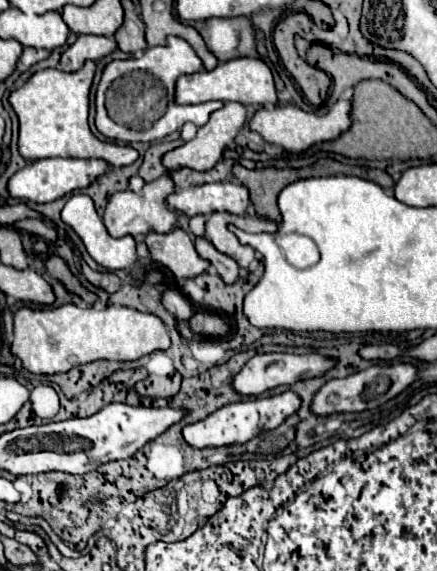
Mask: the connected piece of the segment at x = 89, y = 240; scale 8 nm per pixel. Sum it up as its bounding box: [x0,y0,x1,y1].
[61,194,137,270]

